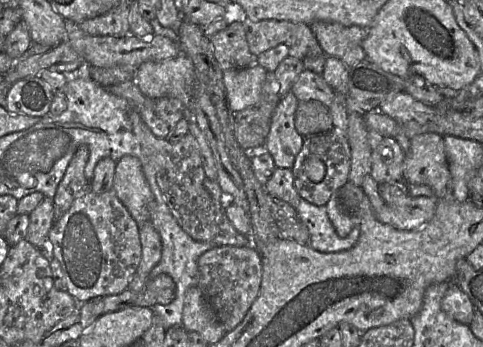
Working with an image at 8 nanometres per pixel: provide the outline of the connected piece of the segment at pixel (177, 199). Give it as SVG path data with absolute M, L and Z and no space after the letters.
M137 108L129 112L129 120L133 134L153 168L162 196L179 226L192 239L212 243L216 247L252 245L250 236L239 233L231 224L225 213L224 203L214 200L204 187L205 171L198 144L192 134L189 132L177 143L170 143L153 135Z

